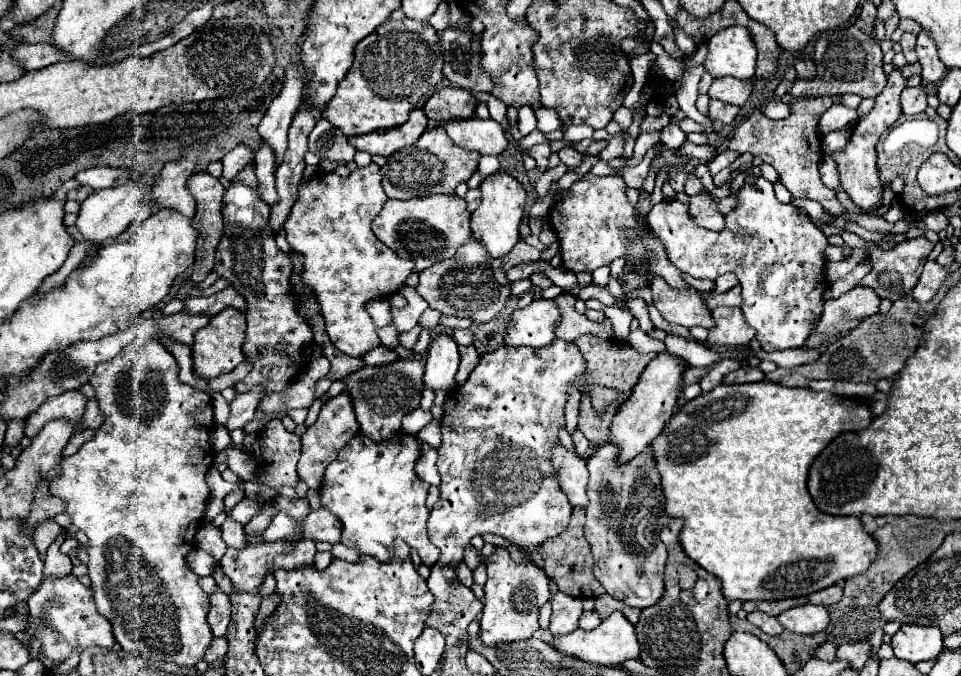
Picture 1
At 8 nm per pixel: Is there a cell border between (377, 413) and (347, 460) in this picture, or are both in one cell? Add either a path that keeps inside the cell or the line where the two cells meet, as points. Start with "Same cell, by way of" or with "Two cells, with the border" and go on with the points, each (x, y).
Two cells, with the border (361, 432), (374, 441), (382, 442), (402, 431)

